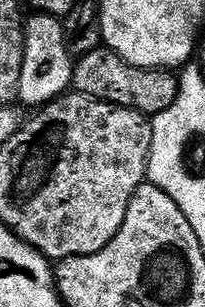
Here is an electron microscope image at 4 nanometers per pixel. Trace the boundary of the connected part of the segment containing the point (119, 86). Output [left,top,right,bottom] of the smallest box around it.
[73,46,180,117]

